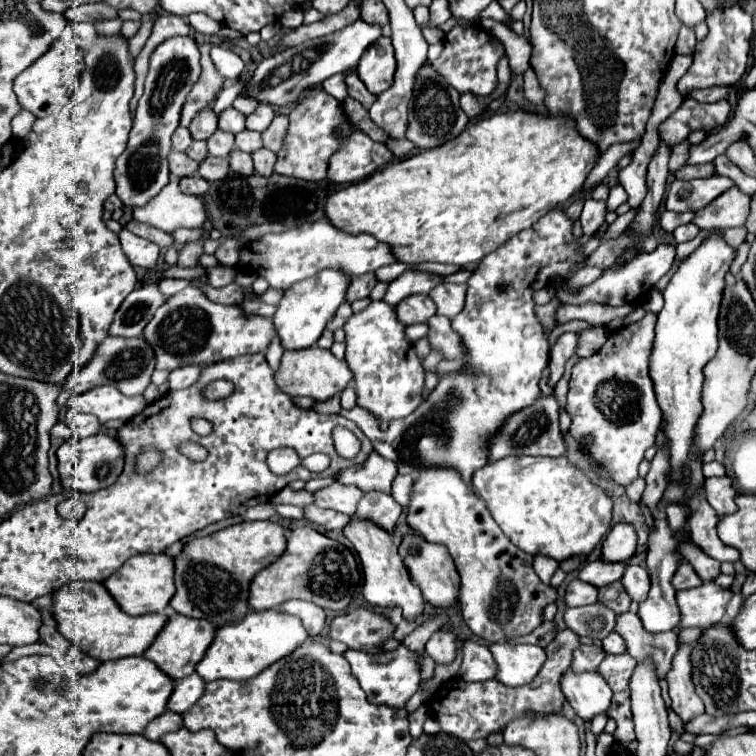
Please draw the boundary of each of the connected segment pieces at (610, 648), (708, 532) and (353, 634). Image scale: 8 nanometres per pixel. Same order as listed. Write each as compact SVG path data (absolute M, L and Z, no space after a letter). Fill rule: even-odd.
M610 633L606 639L602 639L602 647L610 655L622 655L622 651L626 651L626 643L618 633Z
M698 491L694 499L690 501L690 507L694 509L694 515L690 517L690 539L712 559L724 563L736 563L740 559L740 553L734 547L728 547L720 541L716 533L718 515L704 499L704 491Z
M356 609L332 619L328 635L334 641L346 643L350 649L378 653L380 641L390 639L394 629L396 627L382 615L376 615L370 609Z

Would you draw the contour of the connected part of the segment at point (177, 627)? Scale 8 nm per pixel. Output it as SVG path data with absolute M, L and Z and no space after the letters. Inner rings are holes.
M172 613L168 617L166 625L162 627L160 635L156 635L152 645L144 651L144 657L154 661L172 679L182 679L182 677L188 677L194 673L194 665L204 657L208 645L212 643L212 637L214 637L214 627L208 621L190 619L190 617Z

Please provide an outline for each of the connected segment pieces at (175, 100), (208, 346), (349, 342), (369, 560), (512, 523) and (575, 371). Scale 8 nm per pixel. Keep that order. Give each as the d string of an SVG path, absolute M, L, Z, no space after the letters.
M176 37L162 41L152 57L150 71L146 77L144 95L138 101L138 109L134 113L134 125L130 131L128 147L116 161L114 179L116 179L116 195L120 201L134 209L144 207L158 191L168 183L168 153L170 153L170 137L178 127L180 109L186 101L188 91L200 77L200 53L194 37Z
M194 285L172 295L144 329L144 337L154 343L158 369L168 371L192 363L218 363L236 355L260 353L270 345L272 335L270 319L260 315L246 317L244 311L234 305L218 305Z
M372 301L364 311L354 313L344 325L346 363L354 373L358 405L370 409L378 419L390 421L410 415L422 403L424 369L404 333L406 325L398 323L396 311L382 301Z
M350 521L344 529L344 535L350 539L350 543L354 545L360 561L362 561L362 571L364 571L364 585L362 585L362 595L366 599L368 605L372 607L400 607L402 609L402 617L406 621L414 621L424 613L424 599L422 593L418 591L418 587L412 583L408 569L404 567L400 555L398 555L398 547L392 541L392 537L376 527L370 521Z
M566 455L559 457L508 456L490 461L486 467L474 473L472 485L476 493L486 501L488 511L500 525L504 535L522 551L530 555L548 555L556 561L564 561L574 555L590 555L594 547L608 533L612 523L612 499L602 487L592 483Z
M648 311L644 319L630 323L620 331L612 331L608 341L594 355L578 359L572 367L566 403L566 411L572 417L570 435L576 443L584 443L584 439L590 437L592 443L586 451L620 485L628 485L638 477L638 463L644 459L644 451L654 445L662 419L648 375L654 325L656 313Z

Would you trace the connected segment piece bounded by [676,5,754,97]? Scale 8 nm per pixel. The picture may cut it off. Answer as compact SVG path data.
M738 5L724 9L724 11L714 11L706 17L708 23L708 37L696 45L696 55L690 65L690 69L680 77L676 83L676 89L682 97L688 97L694 89L702 87L712 87L712 85L734 85L740 81L740 77L746 71L748 65L748 53L750 53L750 39L754 33L752 27L752 17L744 13Z

